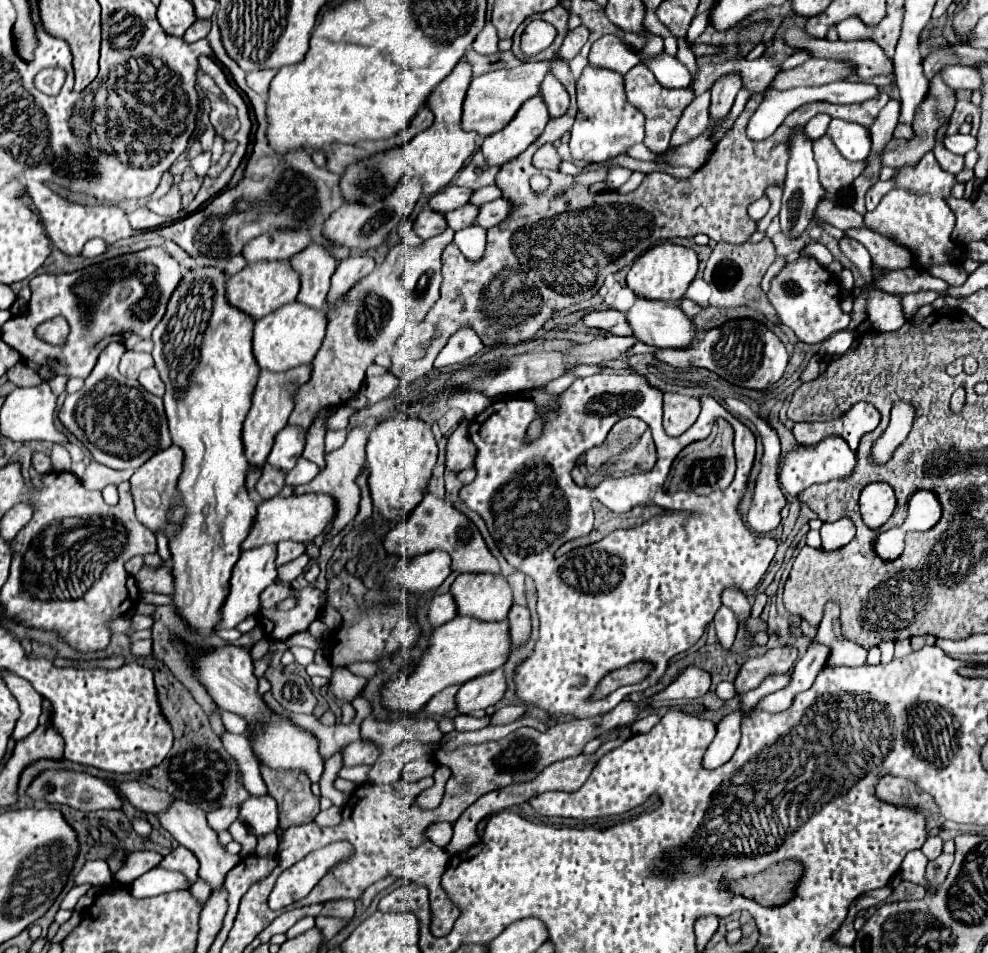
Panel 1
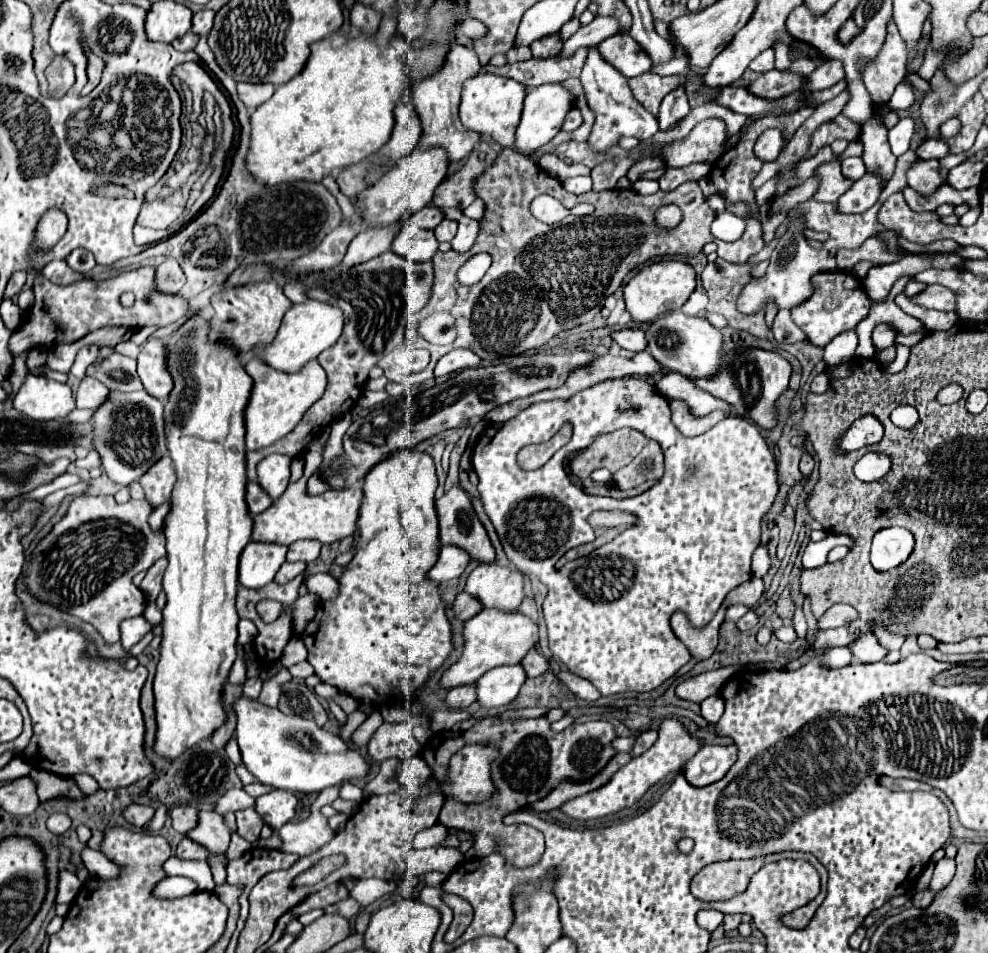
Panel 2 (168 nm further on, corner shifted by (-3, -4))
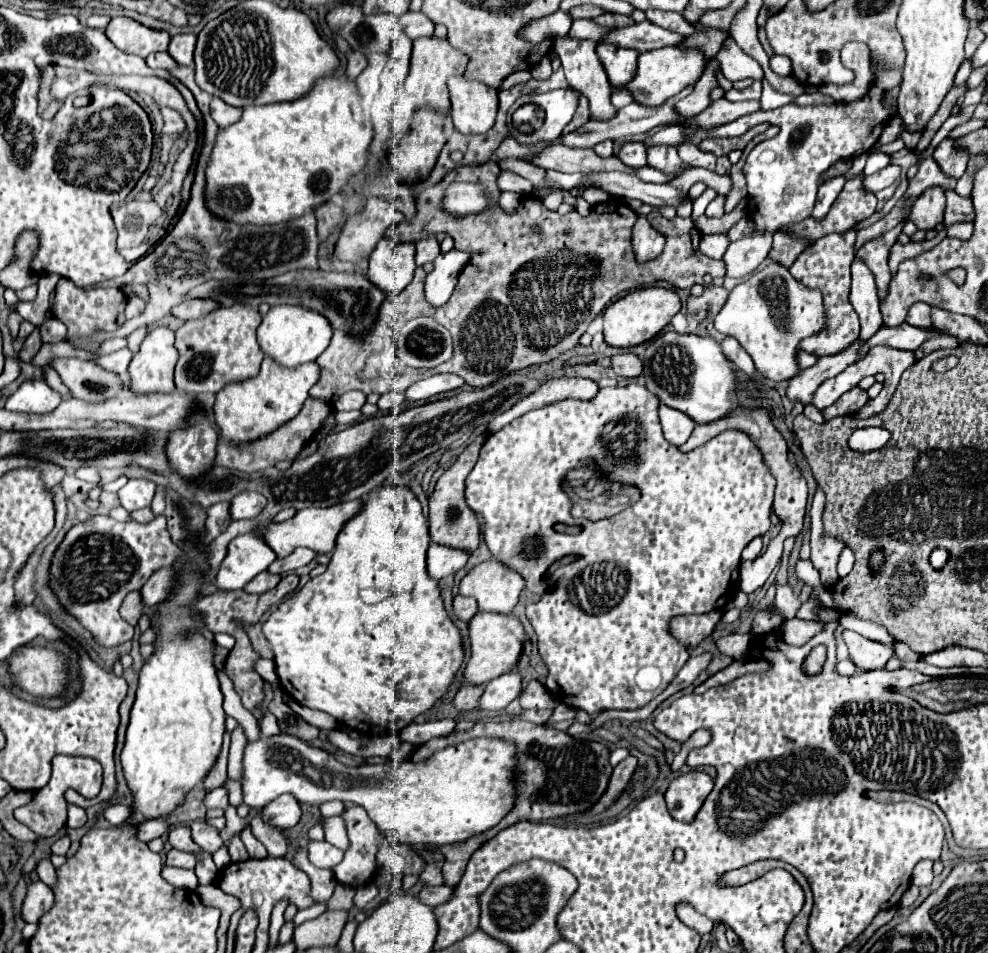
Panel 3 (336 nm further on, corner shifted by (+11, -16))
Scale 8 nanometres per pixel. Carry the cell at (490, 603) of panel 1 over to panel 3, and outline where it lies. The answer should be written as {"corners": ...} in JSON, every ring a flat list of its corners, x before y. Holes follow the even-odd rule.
{"corners":[[488,560,470,570,460,582,460,594,472,596,480,612,510,614,524,588,524,578,504,568,496,560]]}

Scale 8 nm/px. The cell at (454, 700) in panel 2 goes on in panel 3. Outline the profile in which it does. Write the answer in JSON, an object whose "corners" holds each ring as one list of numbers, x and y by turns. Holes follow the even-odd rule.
{"corners":[[462,686,458,690,458,694,454,696,454,706,458,712,468,712,468,710,476,710,478,698,480,698,482,686]]}

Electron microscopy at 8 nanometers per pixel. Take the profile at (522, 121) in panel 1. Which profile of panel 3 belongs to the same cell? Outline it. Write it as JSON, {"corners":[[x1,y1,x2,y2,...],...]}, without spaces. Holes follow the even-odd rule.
{"corners":[[566,88,566,90,552,90,552,92,546,92,546,94,522,96,514,104,514,108,510,112,514,112,516,108,520,108,526,102,532,102,532,104,536,104,536,106,540,106,544,110,544,124,540,126,540,130,534,130,530,134,524,134,524,132,516,130,512,124,508,124,510,136,516,138,518,144,554,142,554,140,560,138,562,130,572,120,576,104,578,104,578,94,576,94,576,90]]}

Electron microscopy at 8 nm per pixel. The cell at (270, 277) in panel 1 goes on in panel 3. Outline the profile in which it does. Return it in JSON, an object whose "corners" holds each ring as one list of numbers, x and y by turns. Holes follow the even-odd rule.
{"corners":[[234,304,228,308,218,308,202,318,184,322,184,326,176,330,176,348,180,352,180,358,176,364,176,376,174,376,176,388,182,392,188,392,188,394,206,394,206,392,216,394,228,382,256,376,256,372,264,360,264,352,260,350,260,344,256,340,256,328,260,326,260,322,262,322,262,316,260,316,258,308,252,308,248,304]]}

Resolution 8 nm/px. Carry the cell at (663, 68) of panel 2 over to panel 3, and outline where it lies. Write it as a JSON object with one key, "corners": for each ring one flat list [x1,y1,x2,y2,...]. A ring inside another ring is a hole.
{"corners":[[614,87,612,88,611,102,617,110,620,110,626,105,632,103,633,98,631,93,628,90,626,89,619,90]]}

